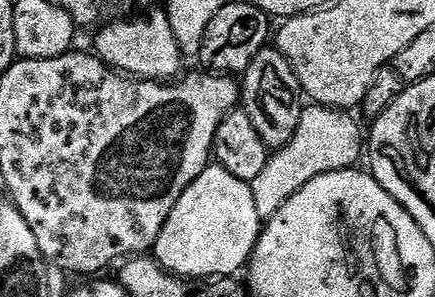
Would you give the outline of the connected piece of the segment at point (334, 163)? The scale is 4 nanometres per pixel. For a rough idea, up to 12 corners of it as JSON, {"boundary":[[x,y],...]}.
{"boundary":[[310,105],[288,145],[250,184],[273,217],[308,181],[348,171],[364,127],[337,107]]}

